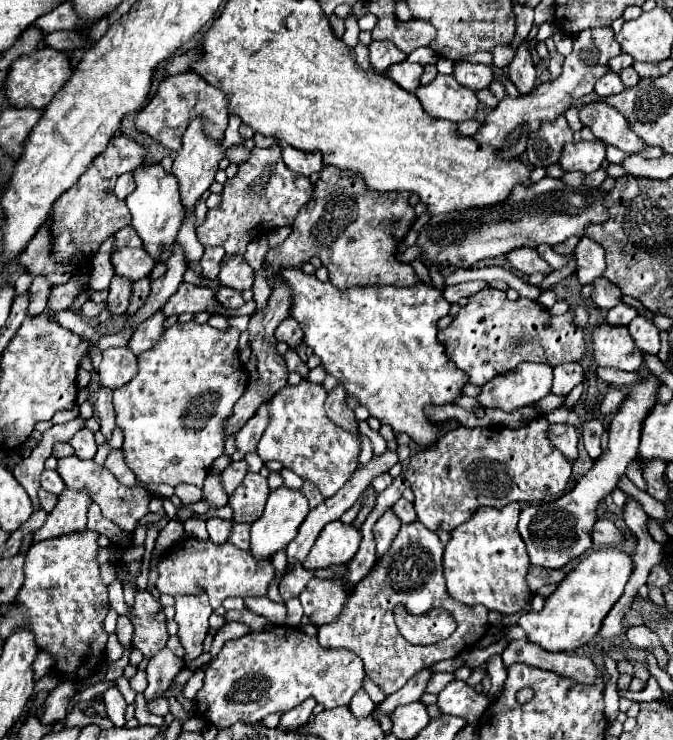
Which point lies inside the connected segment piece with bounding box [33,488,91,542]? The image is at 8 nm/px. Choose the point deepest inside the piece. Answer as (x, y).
(70, 515)

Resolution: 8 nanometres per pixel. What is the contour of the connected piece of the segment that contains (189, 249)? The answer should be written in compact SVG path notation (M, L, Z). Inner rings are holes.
M187 210L187 215L185 224L179 228L175 244L181 246L185 260L193 264L193 262L199 262L199 258L203 256L203 246L199 244L197 236L195 236L195 212Z

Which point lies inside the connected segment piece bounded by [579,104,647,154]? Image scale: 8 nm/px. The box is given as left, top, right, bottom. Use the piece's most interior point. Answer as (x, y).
(608, 124)

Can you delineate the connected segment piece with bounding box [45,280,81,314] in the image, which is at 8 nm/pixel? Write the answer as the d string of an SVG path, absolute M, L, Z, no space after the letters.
M69 280L69 282L63 284L63 286L51 288L45 314L49 314L49 310L51 310L51 312L57 312L57 310L65 310L67 306L71 306L71 302L79 296L79 294L77 294L77 284L81 284L81 282Z

